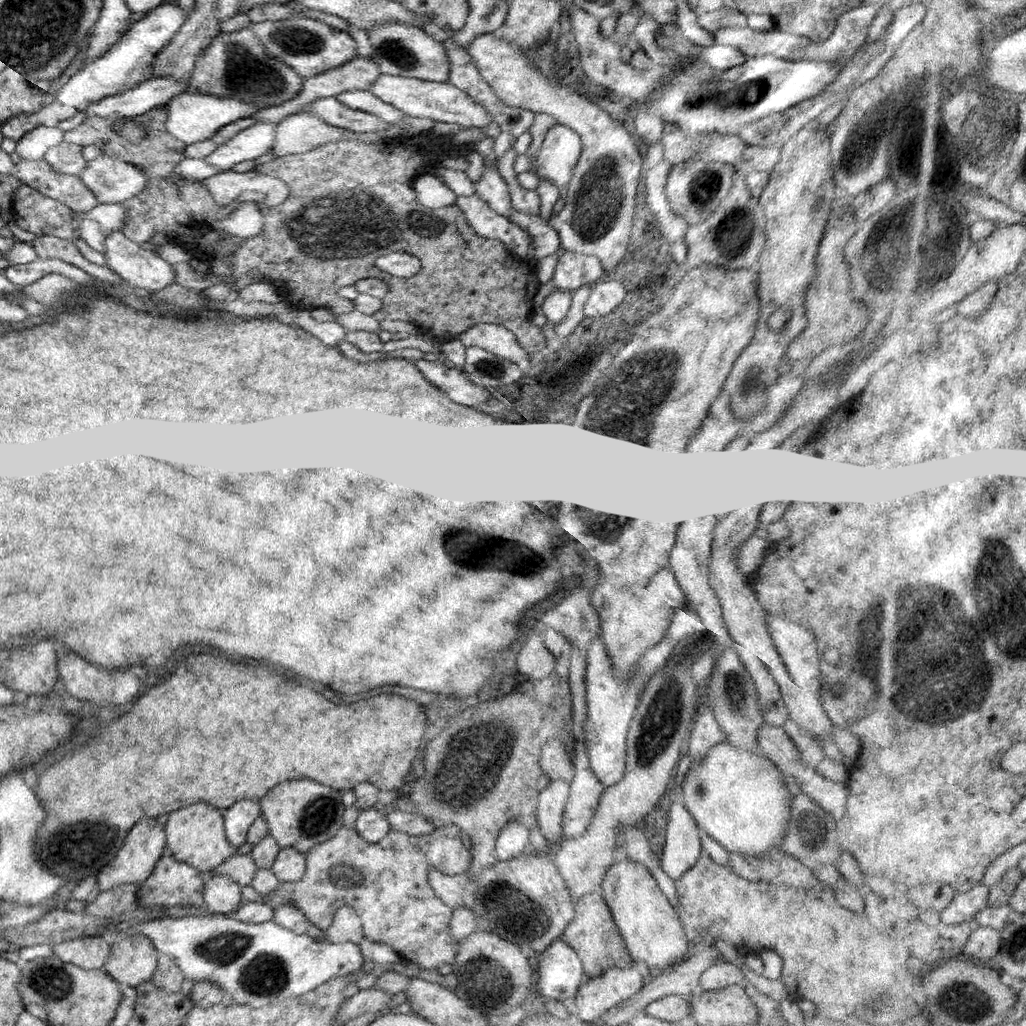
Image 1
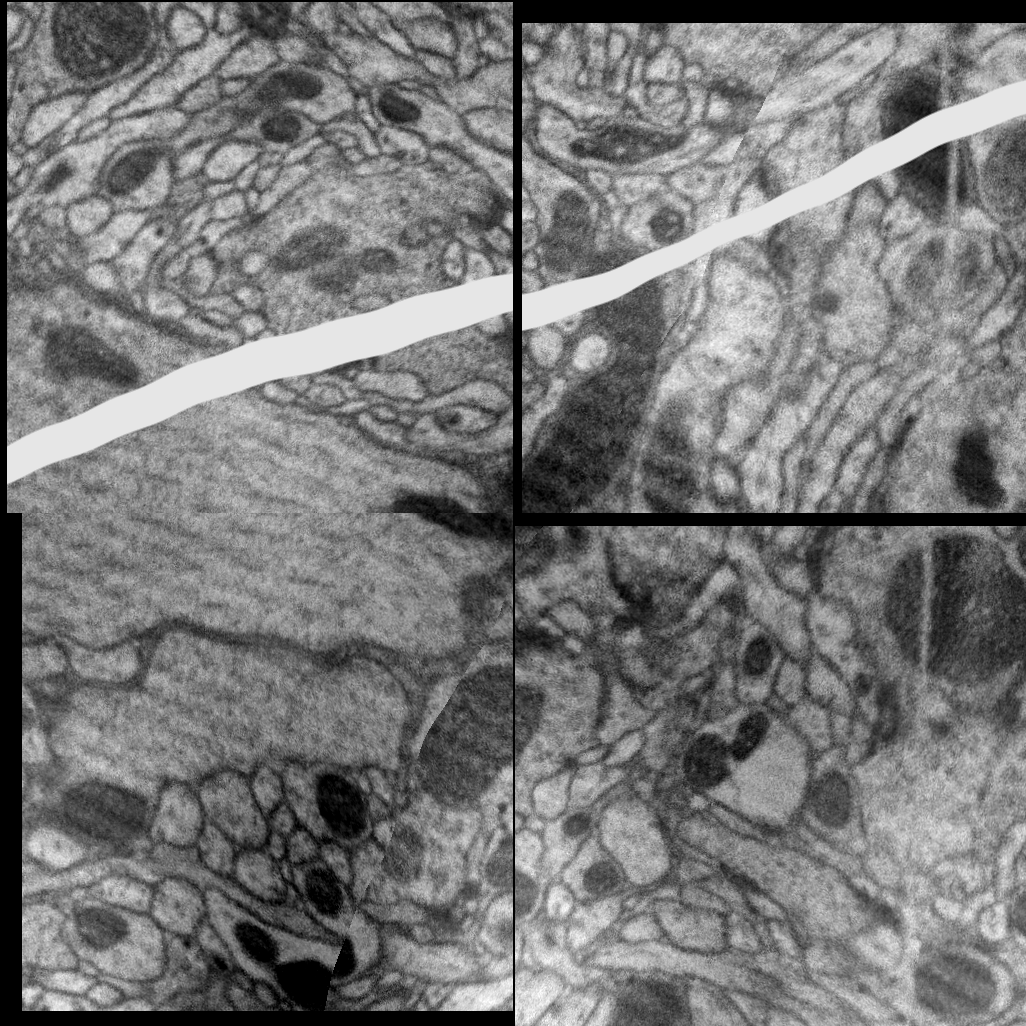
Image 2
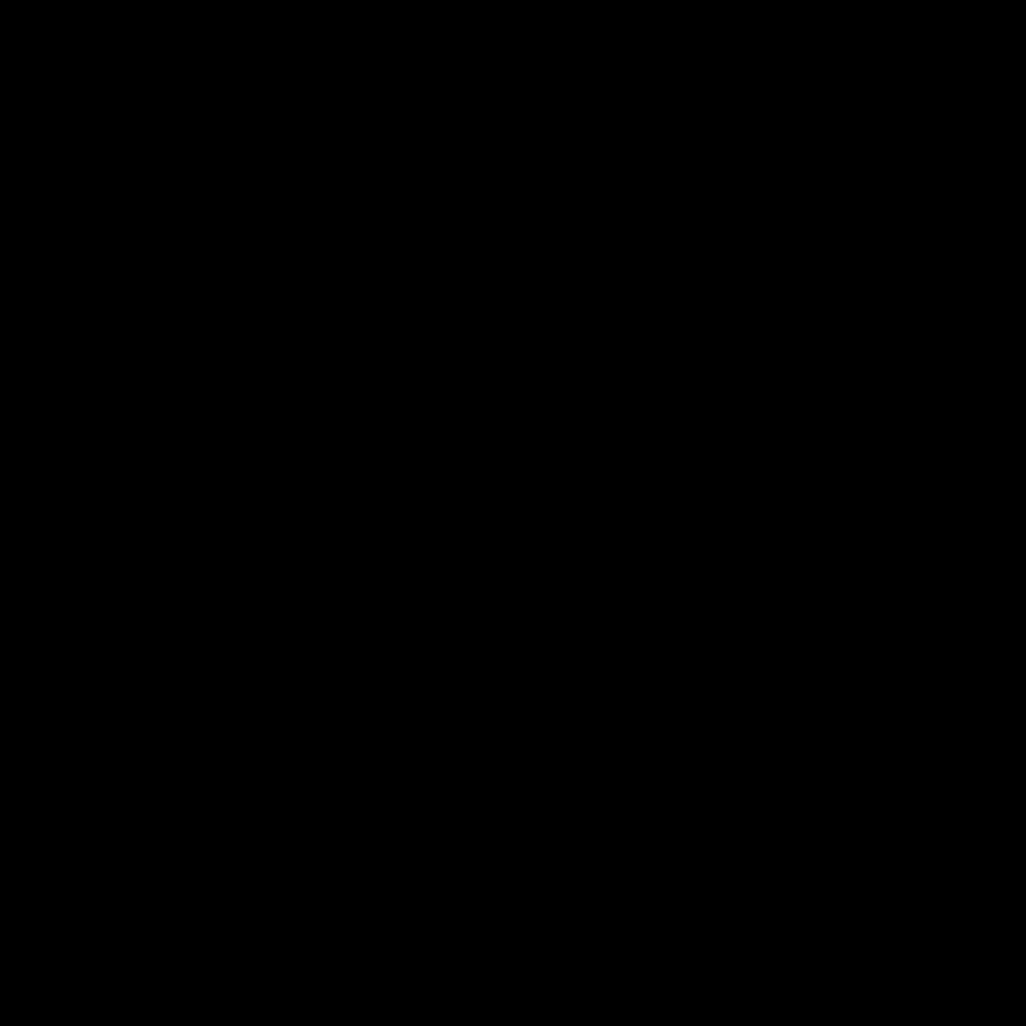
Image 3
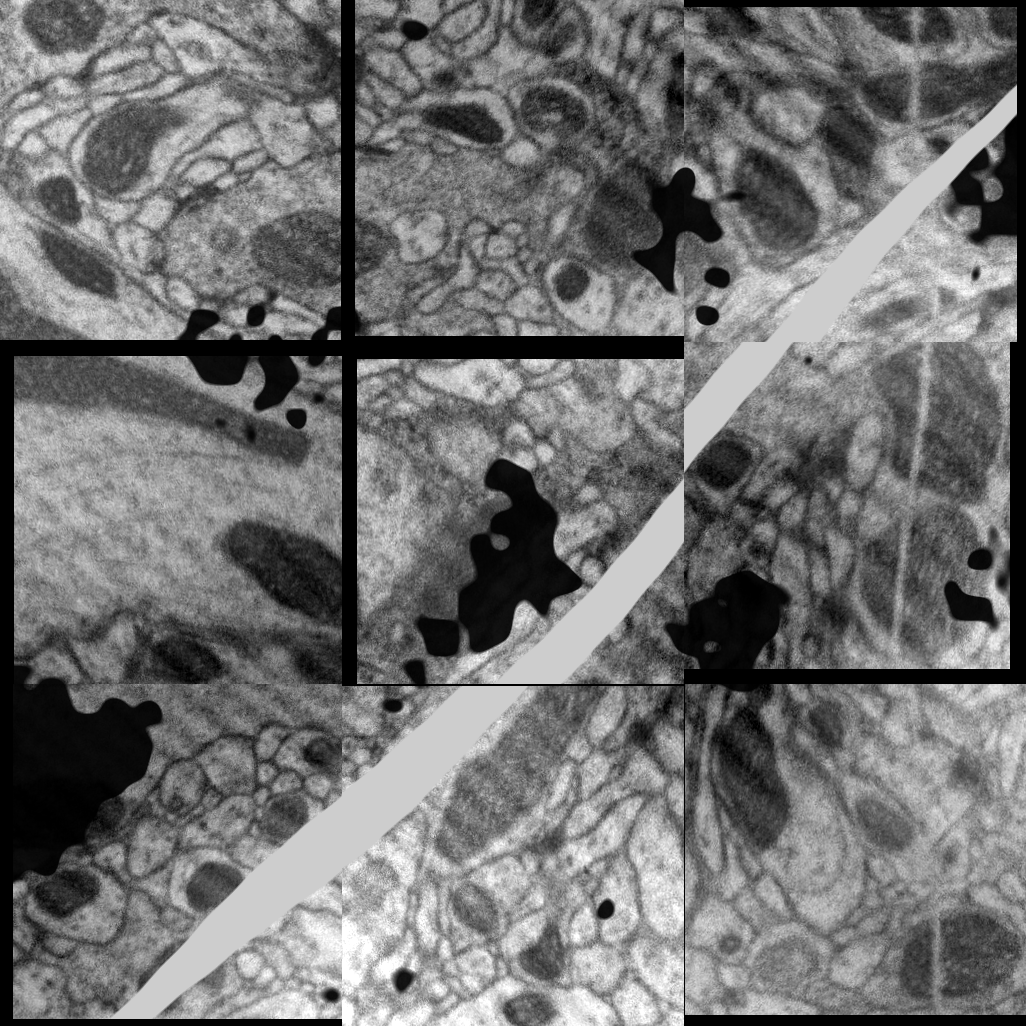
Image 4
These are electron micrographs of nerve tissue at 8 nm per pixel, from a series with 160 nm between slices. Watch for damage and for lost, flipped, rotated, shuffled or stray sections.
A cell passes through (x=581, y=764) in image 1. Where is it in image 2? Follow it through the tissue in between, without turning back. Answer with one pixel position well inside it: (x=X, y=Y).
(x=594, y=780)

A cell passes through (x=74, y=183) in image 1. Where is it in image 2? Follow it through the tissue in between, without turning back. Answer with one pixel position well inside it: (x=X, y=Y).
(x=85, y=217)

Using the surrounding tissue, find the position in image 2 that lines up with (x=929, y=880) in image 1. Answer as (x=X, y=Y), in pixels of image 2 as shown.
(x=943, y=858)

